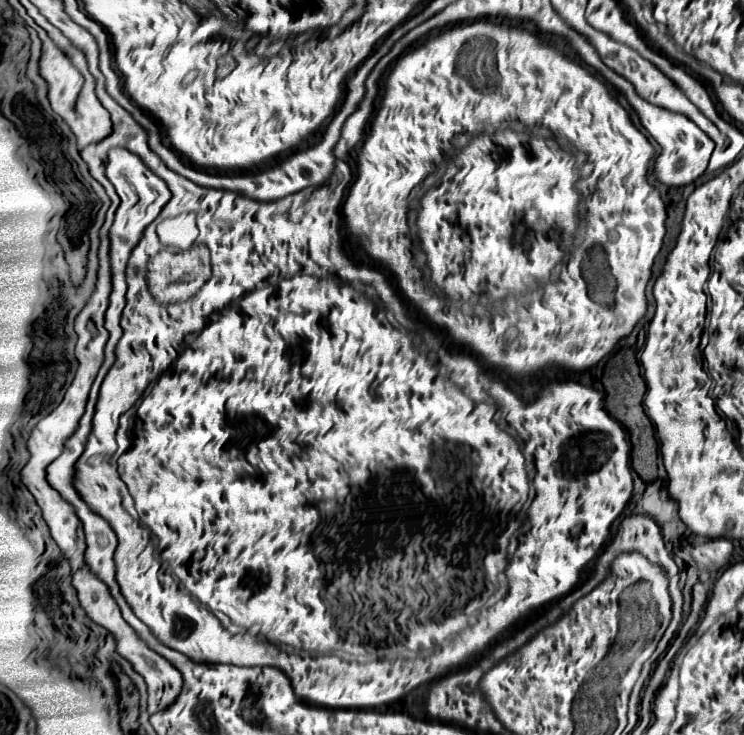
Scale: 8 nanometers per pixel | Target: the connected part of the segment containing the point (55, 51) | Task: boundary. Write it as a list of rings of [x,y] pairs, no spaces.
[[[36,25],[38,37],[42,39],[42,55],[38,61],[38,71],[48,83],[48,101],[54,113],[60,117],[74,111],[74,101],[78,99],[78,89],[82,87],[82,75],[74,69],[68,57],[50,41],[44,29]]]

